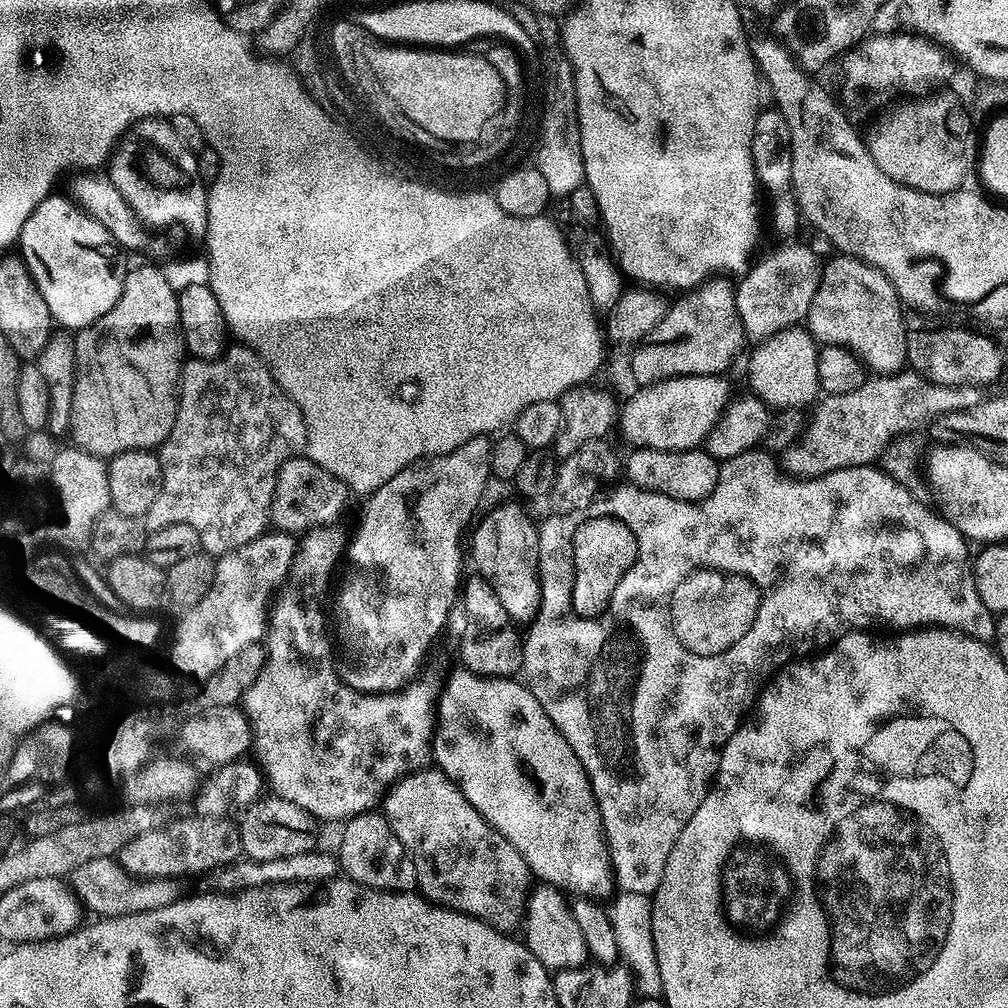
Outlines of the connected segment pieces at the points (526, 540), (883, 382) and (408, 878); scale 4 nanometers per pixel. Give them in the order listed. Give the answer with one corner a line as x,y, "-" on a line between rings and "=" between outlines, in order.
500,504
492,508
484,516
480,525
475,525
476,533
472,536
472,560
476,563
475,571
494,586
494,594
498,594
506,614
517,625
528,626
540,613
540,534
537,525
532,525
530,517
524,513
520,504
=
905,370
884,374
879,378
865,379
858,390
850,390
850,394
834,394
824,396
811,409
812,417
807,417
802,431
782,454
782,468
789,477
802,480
812,480
815,476
825,476
834,470
847,468
862,468
872,466
880,459
882,450
893,438
905,434
919,433
919,428
927,429
932,421
948,412
957,412
963,408
974,406
982,398
980,388
951,388
927,380
917,372
=
379,811
351,816
340,832
338,868
347,879
377,892
410,892
416,888
416,867
406,846

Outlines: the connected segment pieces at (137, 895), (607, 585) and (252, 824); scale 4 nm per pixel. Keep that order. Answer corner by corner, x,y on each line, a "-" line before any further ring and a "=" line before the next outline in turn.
107,856
106,858
90,858
74,870
70,877
70,886
79,897
83,907
88,908
100,918
109,916
125,916
126,914
142,914
146,910
162,910
162,906
170,906
181,899
181,881
168,878
141,878
127,871
119,859
=
584,514
568,538
568,568
572,568
572,578
568,578
568,614
596,614
606,604
610,590
614,588
618,576
624,568
632,568
638,556
638,534
630,520
616,514
=
269,795
269,800
257,798
243,809
244,817
239,817
242,853
248,860
277,860
290,858
290,854
306,854
317,851
316,827
318,821
302,806
281,800
279,796

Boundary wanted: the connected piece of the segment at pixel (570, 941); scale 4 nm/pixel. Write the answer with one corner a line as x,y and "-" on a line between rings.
543,882
537,883
528,896
528,909
524,912
522,925
523,943
549,970
562,968
582,968
589,963
590,957
586,950
586,942
582,939
582,930
572,913
569,897
559,888

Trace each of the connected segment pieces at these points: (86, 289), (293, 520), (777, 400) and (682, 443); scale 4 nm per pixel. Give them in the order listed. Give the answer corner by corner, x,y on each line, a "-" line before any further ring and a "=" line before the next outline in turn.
53,194
34,206
34,214
26,218
20,231
18,250
50,306
53,321
61,329
79,330
98,322
116,305
130,264
124,261
125,253
110,230
64,196
=
303,455
287,460
276,479
276,489
272,499
270,524
273,529
289,534
303,534
310,528
319,528
333,523
332,520
348,504
350,489
334,474
322,470
313,460
=
807,327
783,328
770,338
759,341
753,348
756,349
748,360
751,395
758,397
772,410
804,410
817,403
821,395
818,382
818,342
=
723,375
719,376
672,376
668,380
659,380
657,384
646,384
640,387
637,387
635,390
636,393
629,398
628,401
623,401
622,407
618,412
618,432
621,432
624,435
624,440
631,446
633,449
638,448
653,448
654,450
690,450
691,448
700,448
704,443
704,439
707,438
710,430
714,426
714,422
718,420
721,413
724,412
725,405
728,404
730,399
730,393
728,393
728,384
724,381
725,377

